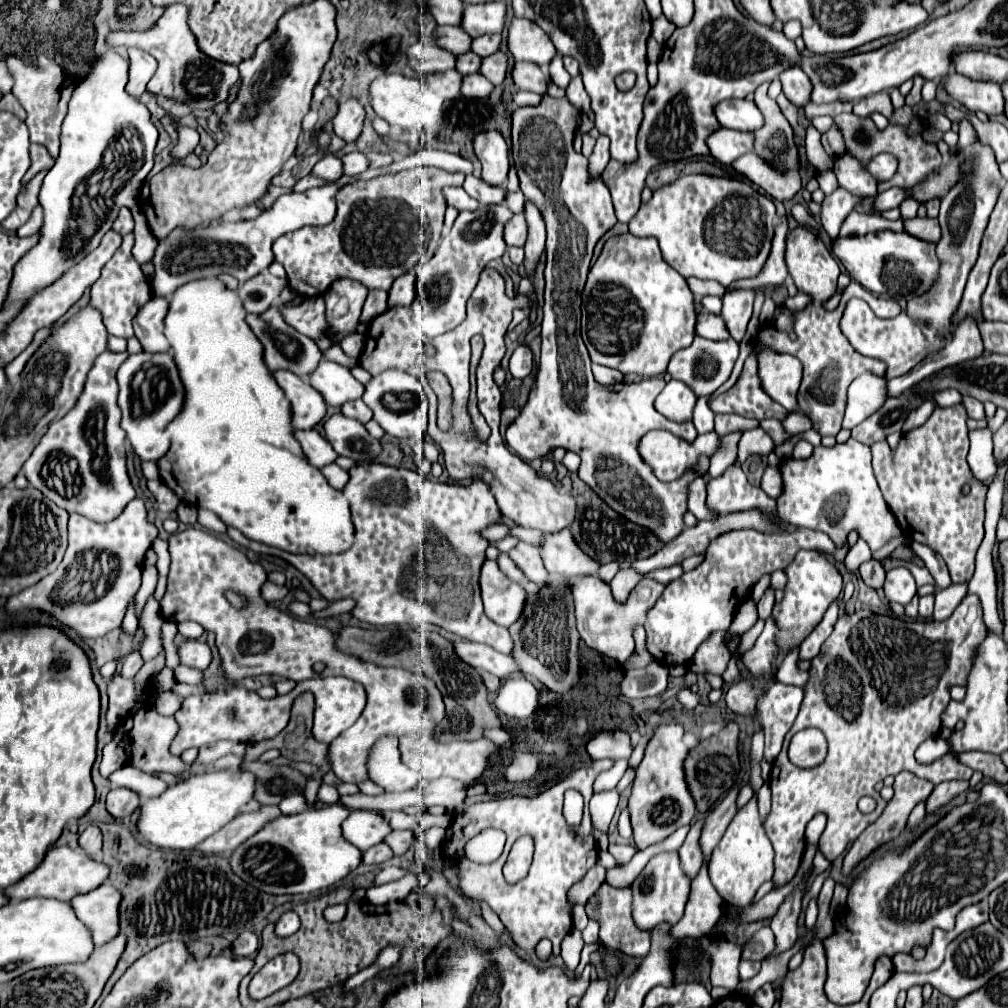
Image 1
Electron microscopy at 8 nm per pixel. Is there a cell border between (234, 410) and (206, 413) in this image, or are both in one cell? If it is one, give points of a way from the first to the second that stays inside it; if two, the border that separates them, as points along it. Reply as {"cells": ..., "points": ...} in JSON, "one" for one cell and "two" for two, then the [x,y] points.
{"cells":"one","points":[[220,413]]}

